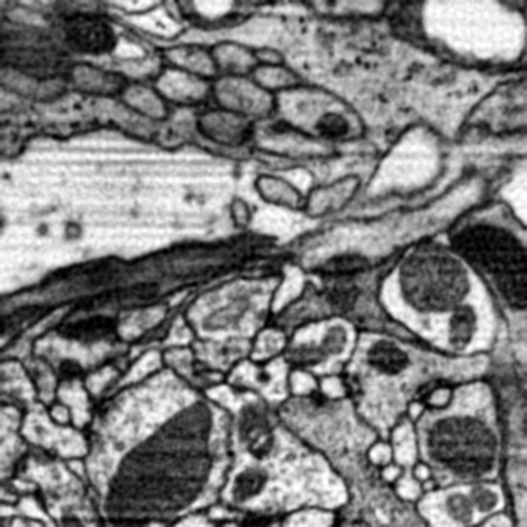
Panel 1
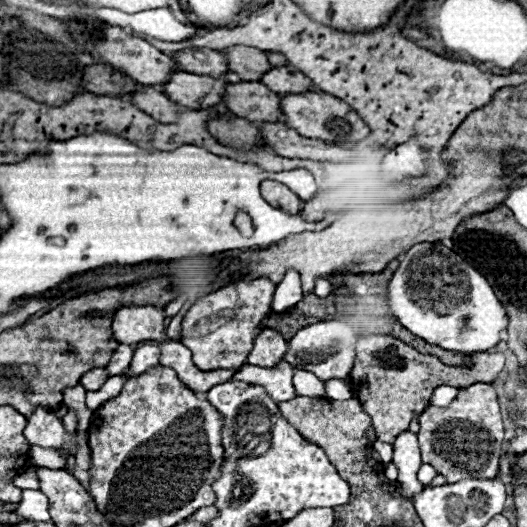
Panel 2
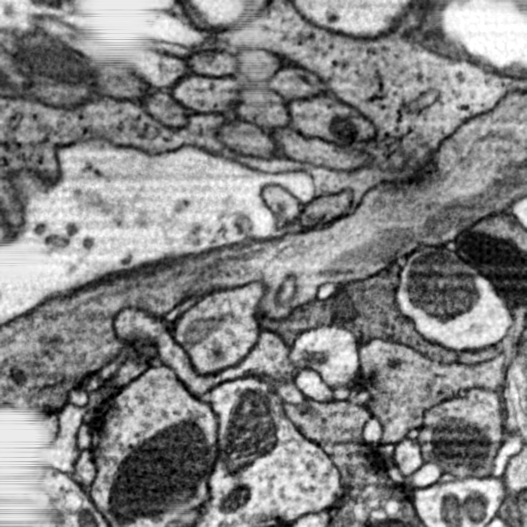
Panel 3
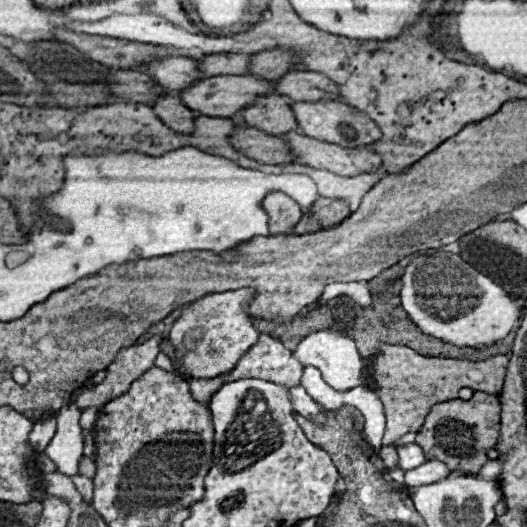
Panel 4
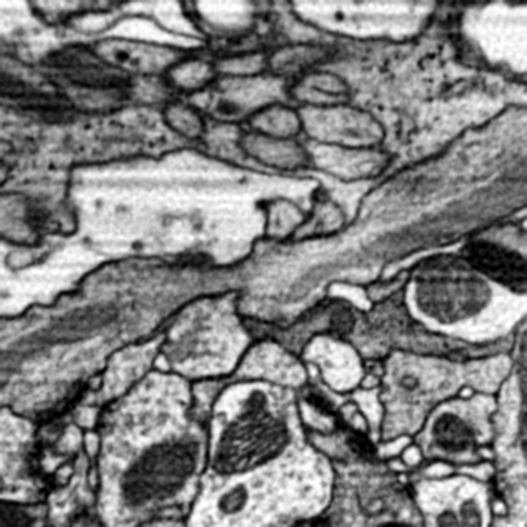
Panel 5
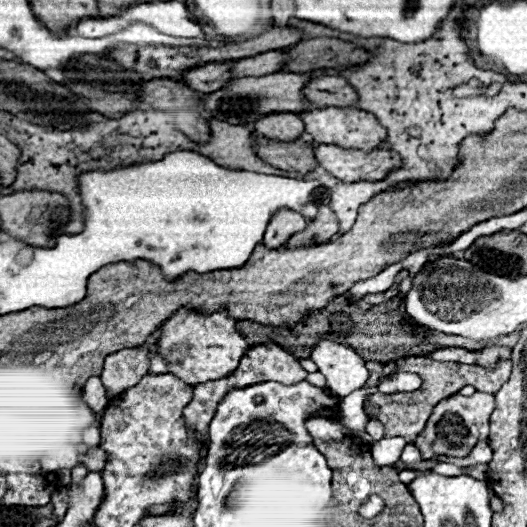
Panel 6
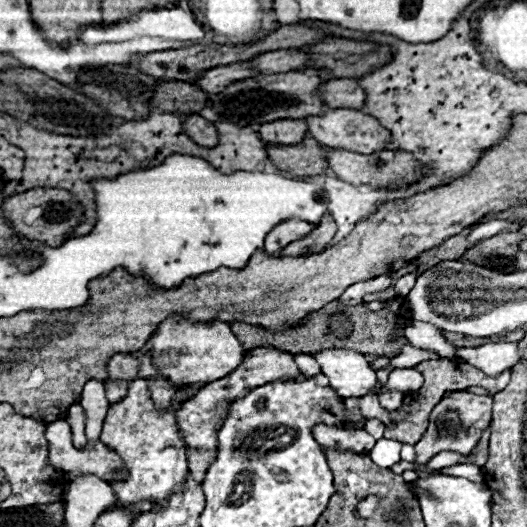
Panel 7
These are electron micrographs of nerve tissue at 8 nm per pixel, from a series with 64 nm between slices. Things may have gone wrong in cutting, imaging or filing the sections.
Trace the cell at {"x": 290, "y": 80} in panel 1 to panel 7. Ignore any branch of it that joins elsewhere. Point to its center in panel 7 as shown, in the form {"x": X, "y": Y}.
{"x": 338, "y": 93}

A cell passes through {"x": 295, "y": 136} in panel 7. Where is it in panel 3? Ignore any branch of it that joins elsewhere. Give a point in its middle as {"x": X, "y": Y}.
{"x": 270, "y": 111}

